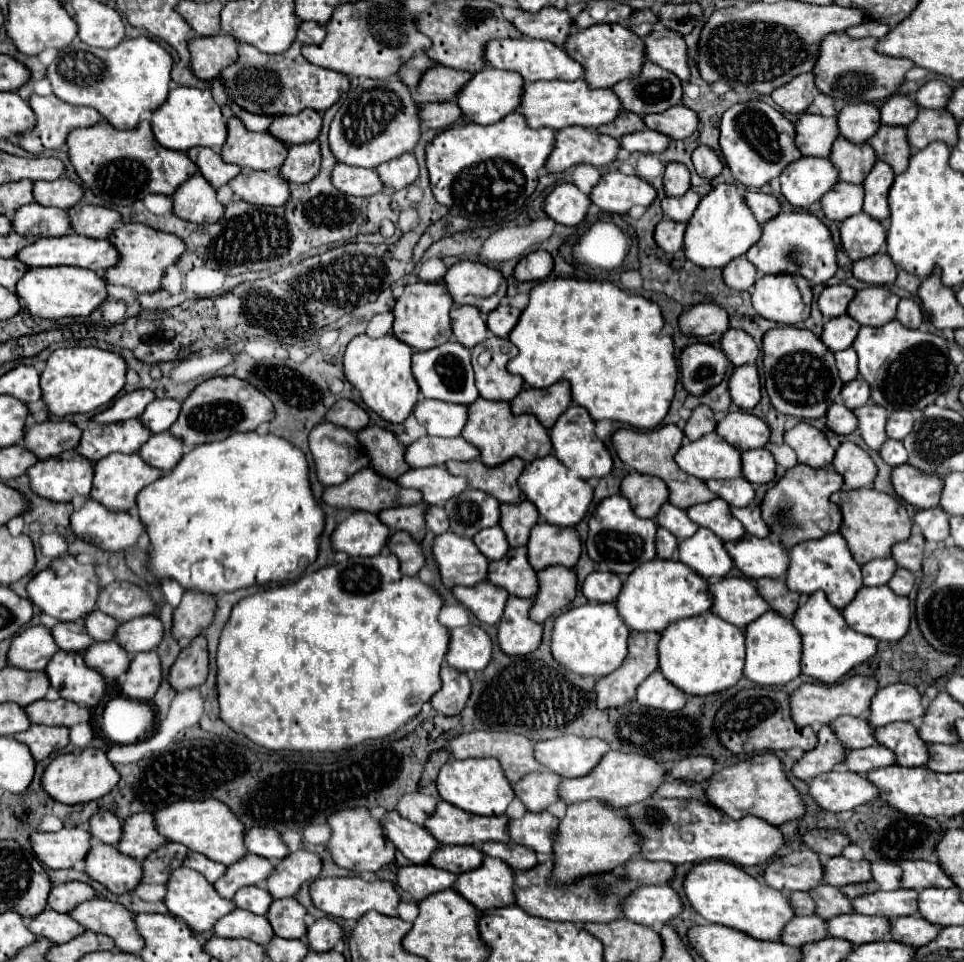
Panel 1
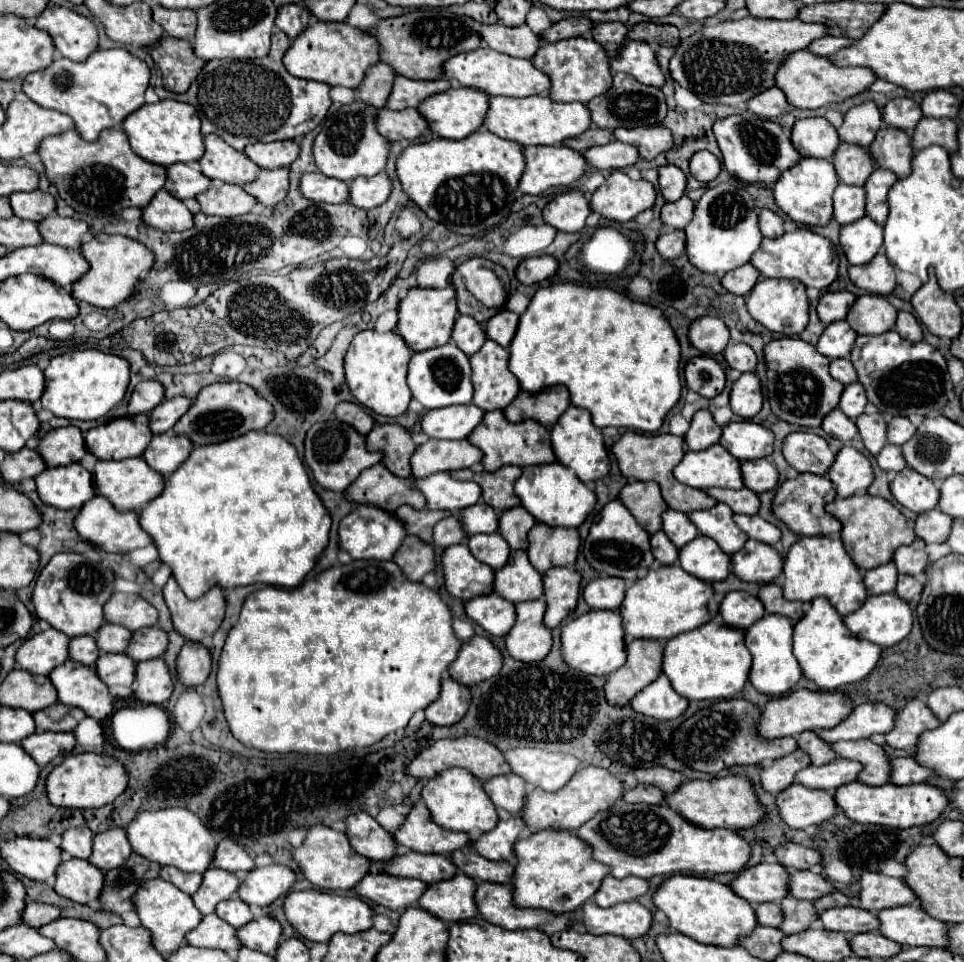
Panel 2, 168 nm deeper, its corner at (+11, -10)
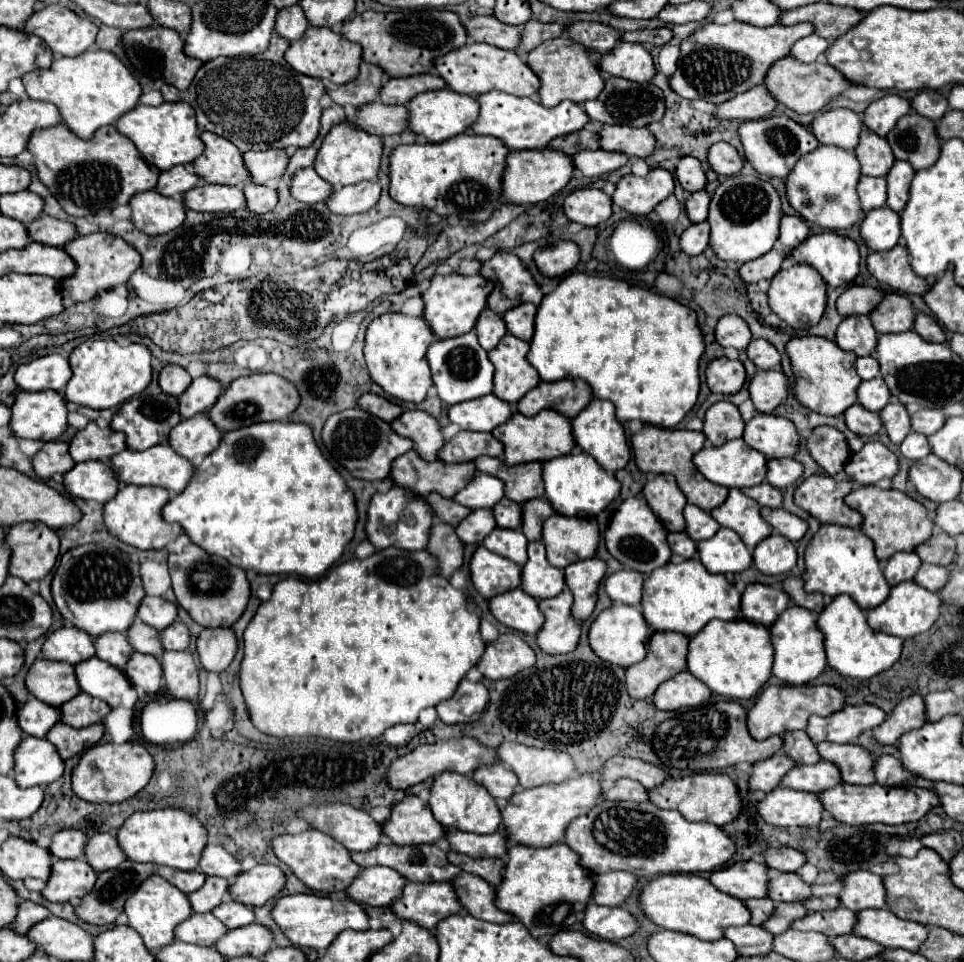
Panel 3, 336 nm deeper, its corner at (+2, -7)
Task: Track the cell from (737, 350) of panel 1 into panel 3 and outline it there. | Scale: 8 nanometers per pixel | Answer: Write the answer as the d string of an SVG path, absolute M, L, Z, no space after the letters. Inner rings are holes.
M762 338L752 340L748 344L748 348L746 348L746 354L756 364L758 370L776 370L776 368L780 368L778 350L770 342L766 342Z

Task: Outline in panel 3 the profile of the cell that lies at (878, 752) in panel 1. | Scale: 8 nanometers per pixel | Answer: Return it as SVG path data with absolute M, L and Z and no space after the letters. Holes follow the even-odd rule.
M820 760L812 766L796 766L792 768L780 782L780 786L788 786L804 792L822 792L840 784L840 772L836 772L836 764L828 764L828 760Z

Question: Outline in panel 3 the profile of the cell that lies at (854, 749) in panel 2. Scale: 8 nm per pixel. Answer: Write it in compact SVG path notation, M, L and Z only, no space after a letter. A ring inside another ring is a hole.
M820 742L818 752L824 760L834 762L840 772L842 780L848 784L876 784L872 776L872 764L876 758L858 744L832 744Z

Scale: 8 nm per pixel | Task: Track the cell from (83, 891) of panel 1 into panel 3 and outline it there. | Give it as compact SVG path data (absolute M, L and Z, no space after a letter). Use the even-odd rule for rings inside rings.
M20 902L20 908L18 908L18 916L16 916L16 922L12 924L12 928L18 932L18 934L26 934L34 924L46 920L50 916L50 910L44 908L42 904L36 904L36 902Z

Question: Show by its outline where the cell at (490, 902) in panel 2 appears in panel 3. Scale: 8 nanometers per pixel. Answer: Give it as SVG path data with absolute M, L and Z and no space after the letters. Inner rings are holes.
M462 872L458 878L452 880L452 884L468 914L496 924L506 924L514 920L512 914L496 908L496 888L492 888L492 884L488 884L486 880L480 880L480 876Z

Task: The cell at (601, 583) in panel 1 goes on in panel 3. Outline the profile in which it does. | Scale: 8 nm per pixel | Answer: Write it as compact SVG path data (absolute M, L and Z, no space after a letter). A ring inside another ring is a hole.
M620 570L604 578L604 590L614 604L640 606L644 576L634 570Z

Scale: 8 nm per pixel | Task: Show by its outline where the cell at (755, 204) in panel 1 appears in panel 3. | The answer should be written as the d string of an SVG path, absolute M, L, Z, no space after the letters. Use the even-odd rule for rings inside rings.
M784 214L784 220L780 220L780 244L784 248L794 248L800 244L800 240L808 238L808 226L798 216Z

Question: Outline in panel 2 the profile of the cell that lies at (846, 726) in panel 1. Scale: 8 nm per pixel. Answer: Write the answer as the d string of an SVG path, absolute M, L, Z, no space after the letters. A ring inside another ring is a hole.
M803 731L797 735L797 745L803 749L813 765L825 765L833 761L837 755L831 755L831 745L821 741L813 731Z

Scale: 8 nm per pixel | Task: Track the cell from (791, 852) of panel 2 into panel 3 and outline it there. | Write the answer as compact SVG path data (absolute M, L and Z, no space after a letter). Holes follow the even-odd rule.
M770 846L766 852L766 864L768 868L782 870L782 872L796 872L802 864L806 864L804 852L790 848L790 846Z

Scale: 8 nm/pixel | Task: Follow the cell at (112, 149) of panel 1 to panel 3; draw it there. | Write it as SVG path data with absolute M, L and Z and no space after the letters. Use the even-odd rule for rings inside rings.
M58 124L36 130L28 142L28 150L34 154L38 178L70 216L90 216L100 208L128 204L134 194L154 190L160 176L160 170L150 166L116 126L98 128L92 140L80 140L74 132L68 132L64 124Z

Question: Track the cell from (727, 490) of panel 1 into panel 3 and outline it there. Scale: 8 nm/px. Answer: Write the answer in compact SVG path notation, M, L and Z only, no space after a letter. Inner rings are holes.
M768 482L756 486L756 488L742 488L742 492L756 500L760 506L768 506L768 508L780 508L782 506L782 494L778 488L770 486Z

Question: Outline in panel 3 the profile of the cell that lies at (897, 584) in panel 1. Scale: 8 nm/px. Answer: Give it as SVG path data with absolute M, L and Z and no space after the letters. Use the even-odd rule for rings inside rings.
M922 564L914 576L914 582L930 592L938 592L948 580L948 570L936 564Z

